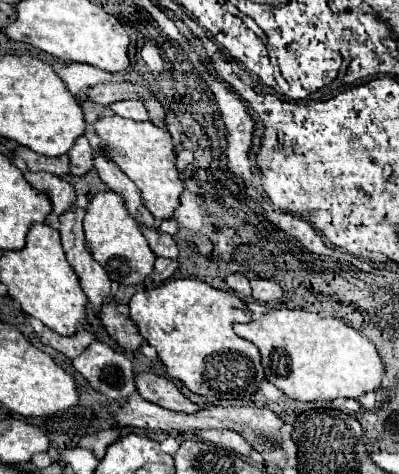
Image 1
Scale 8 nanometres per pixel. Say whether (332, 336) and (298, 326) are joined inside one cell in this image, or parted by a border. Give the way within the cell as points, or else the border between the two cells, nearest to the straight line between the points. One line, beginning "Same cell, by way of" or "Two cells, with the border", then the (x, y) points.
Same cell, by way of (315, 336)

